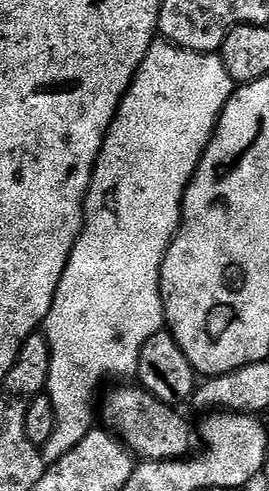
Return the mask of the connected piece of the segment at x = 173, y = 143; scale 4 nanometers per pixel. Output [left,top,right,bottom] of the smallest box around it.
[42,39,234,463]

